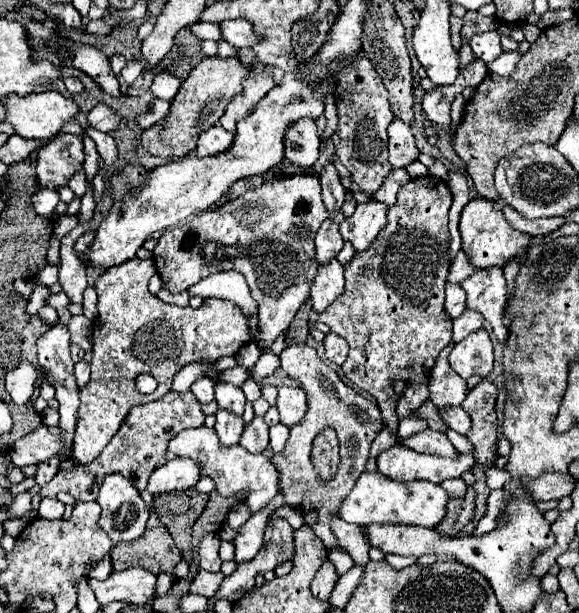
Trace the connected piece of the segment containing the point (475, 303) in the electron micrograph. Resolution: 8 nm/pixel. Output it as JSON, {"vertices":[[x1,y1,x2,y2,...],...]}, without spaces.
{"vertices":[[483,268,461,282,467,292,467,306,485,316,491,324,495,336,503,344,507,338,507,328,503,326,503,310,507,298,507,282,501,268]]}

